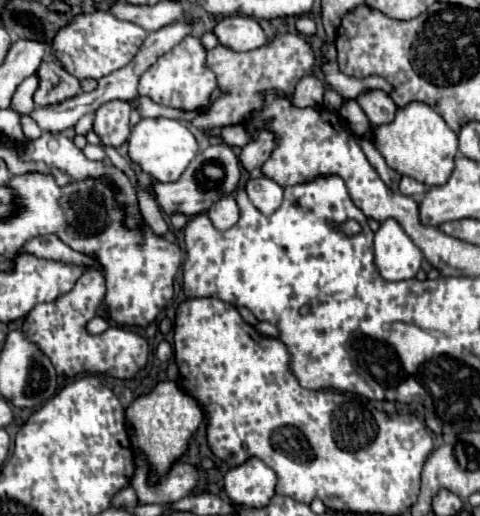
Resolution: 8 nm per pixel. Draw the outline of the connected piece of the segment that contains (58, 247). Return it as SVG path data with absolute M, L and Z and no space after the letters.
M40 236L36 240L28 240L28 244L24 244L24 252L32 252L34 256L60 260L60 262L68 262L68 264L88 264L88 266L100 268L92 258L88 258L80 252L74 252L64 242L60 242L56 236Z

